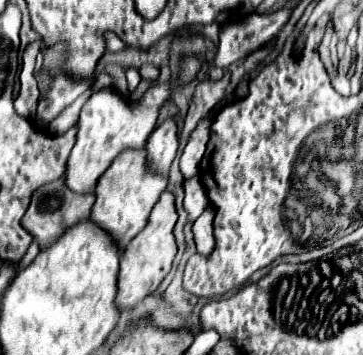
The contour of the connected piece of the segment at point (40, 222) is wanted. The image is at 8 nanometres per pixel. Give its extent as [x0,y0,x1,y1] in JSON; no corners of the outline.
[22,177,94,247]

